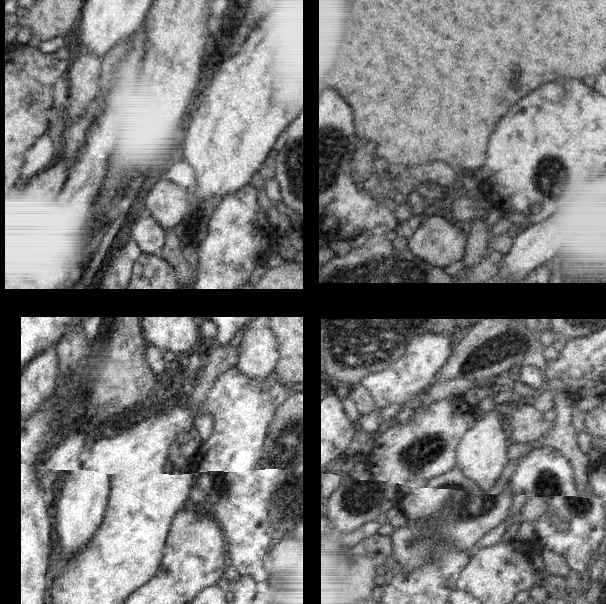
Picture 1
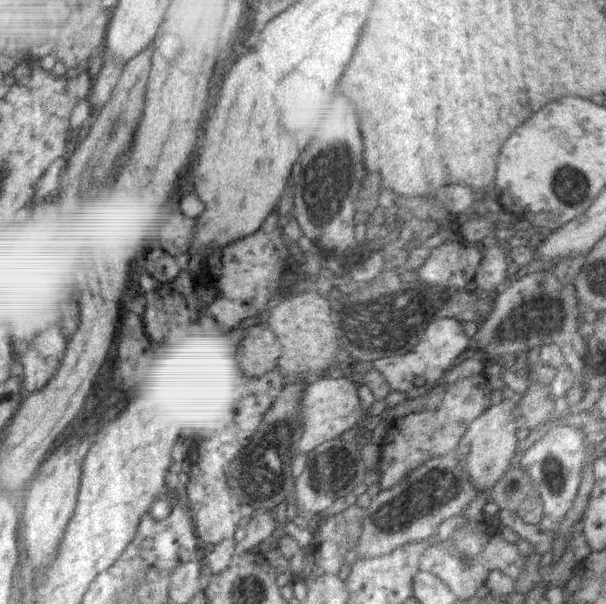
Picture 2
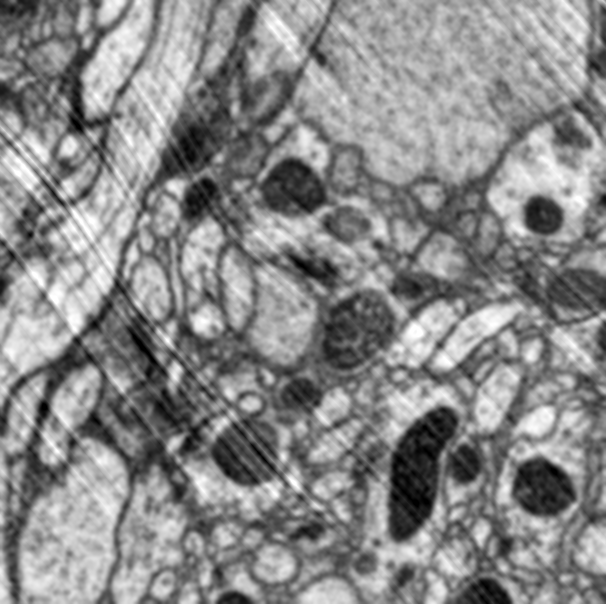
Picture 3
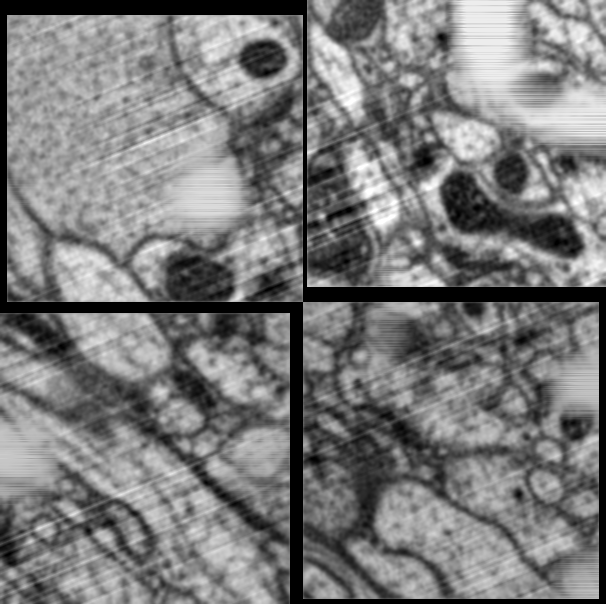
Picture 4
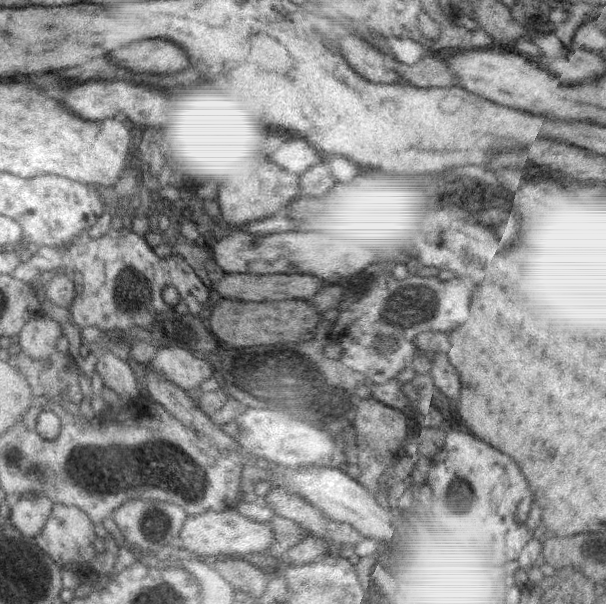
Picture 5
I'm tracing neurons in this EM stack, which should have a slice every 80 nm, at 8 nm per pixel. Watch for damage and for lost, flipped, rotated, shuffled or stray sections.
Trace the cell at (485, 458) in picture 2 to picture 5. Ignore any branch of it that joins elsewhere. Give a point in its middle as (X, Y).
(221, 534)

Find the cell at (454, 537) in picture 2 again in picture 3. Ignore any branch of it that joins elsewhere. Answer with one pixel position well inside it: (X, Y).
(457, 559)

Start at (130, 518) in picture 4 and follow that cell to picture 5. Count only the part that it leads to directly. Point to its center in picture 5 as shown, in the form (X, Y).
(366, 61)

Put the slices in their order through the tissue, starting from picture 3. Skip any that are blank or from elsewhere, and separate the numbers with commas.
3, 5, 4, 1, 2

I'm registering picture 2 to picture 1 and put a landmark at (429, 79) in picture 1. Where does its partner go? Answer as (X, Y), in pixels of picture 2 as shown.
(438, 92)

